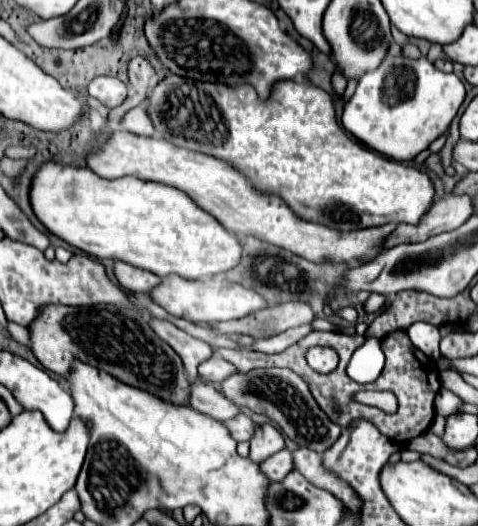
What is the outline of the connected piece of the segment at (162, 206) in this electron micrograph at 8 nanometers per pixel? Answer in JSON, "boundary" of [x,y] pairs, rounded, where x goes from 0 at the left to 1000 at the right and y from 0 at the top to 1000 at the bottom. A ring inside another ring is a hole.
{"boundary":[[[103,308],[65,354],[77,414],[140,464],[203,487],[282,502],[328,525],[374,521],[395,532],[479,517],[508,490],[508,468],[458,418],[425,403],[387,365],[278,335],[224,342],[186,319]]]}

